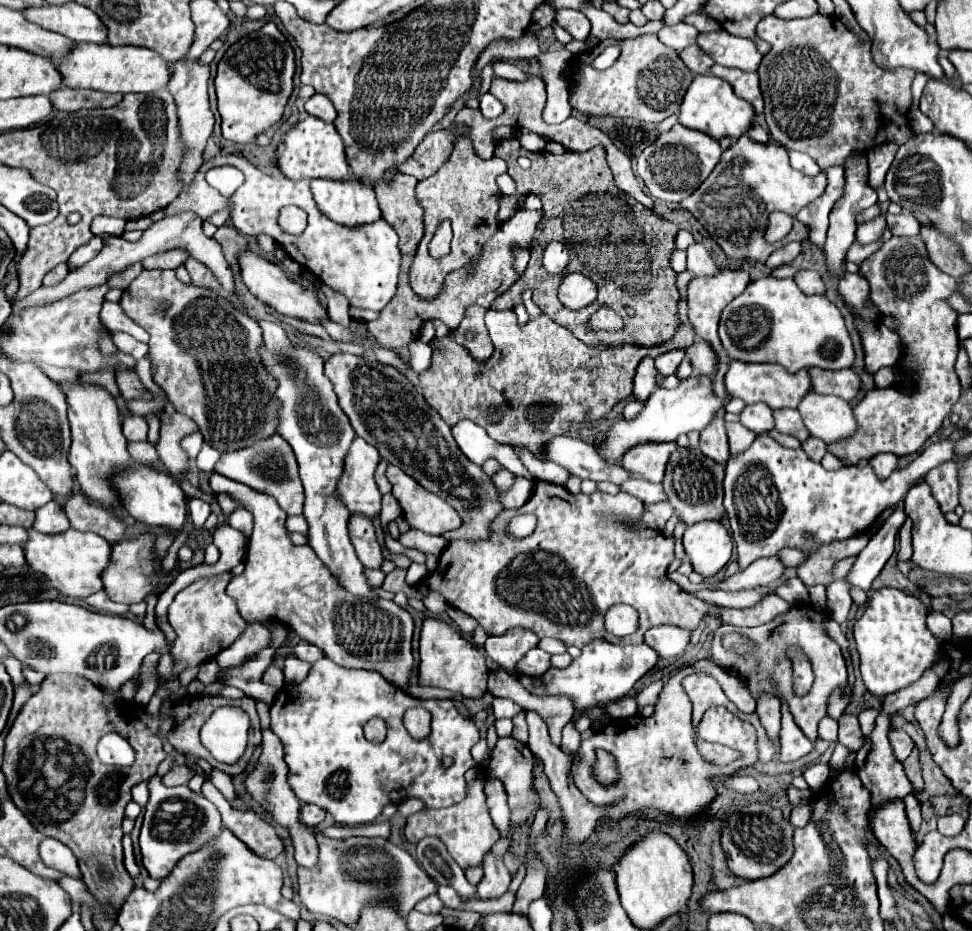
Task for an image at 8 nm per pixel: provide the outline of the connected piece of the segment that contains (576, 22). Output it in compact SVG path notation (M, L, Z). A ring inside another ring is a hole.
M559 9L557 23L576 40L585 40L591 31L587 17L575 9Z

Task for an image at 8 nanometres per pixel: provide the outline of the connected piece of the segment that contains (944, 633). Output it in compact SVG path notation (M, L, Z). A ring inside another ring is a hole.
M931 611L927 617L927 627L941 639L941 641L949 641L952 639L952 623L949 617L945 617L939 611Z

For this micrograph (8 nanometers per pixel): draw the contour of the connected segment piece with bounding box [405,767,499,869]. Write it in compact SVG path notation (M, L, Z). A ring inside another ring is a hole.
M473 767L467 771L465 779L467 779L469 791L461 803L457 803L449 809L423 809L419 813L413 813L413 815L409 815L407 827L405 827L405 837L409 843L419 843L427 835L439 837L447 845L447 851L451 853L451 857L463 869L471 867L471 861L481 861L485 851L499 839L499 831L495 829L491 815L489 815L489 809L485 805L485 793L483 793L485 769Z

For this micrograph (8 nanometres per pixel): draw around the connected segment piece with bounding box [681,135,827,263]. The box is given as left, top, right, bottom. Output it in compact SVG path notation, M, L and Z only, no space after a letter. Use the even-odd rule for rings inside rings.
M743 135L741 139L735 141L735 145L731 145L727 151L723 151L721 163L713 169L713 173L701 183L701 187L697 191L693 191L687 199L681 201L681 205L685 209L689 209L695 215L695 219L709 231L709 235L719 243L719 247L723 249L727 259L753 259L753 261L765 263L767 257L775 249L779 249L779 243L765 241L767 217L773 211L797 213L807 203L811 203L821 193L825 193L825 187L827 187L825 173L819 173L817 177L801 175L801 171L795 171L789 165L787 151L781 145L777 145L777 143L767 143L767 145L753 143L747 135Z

